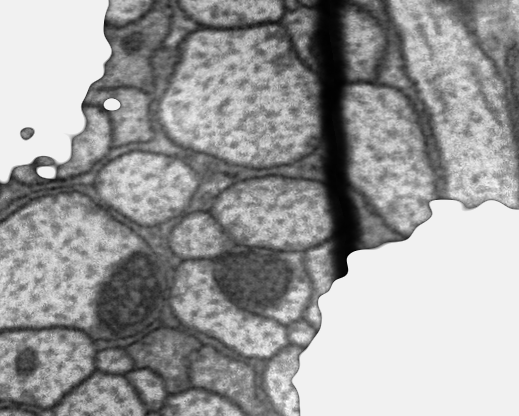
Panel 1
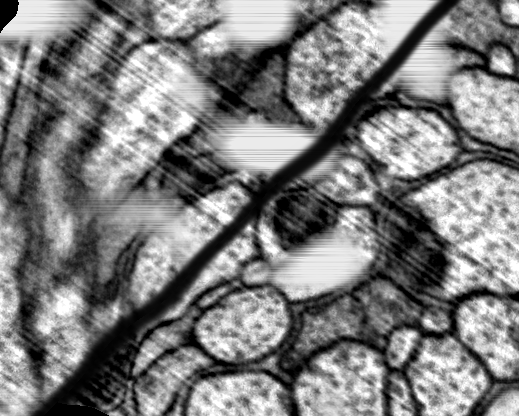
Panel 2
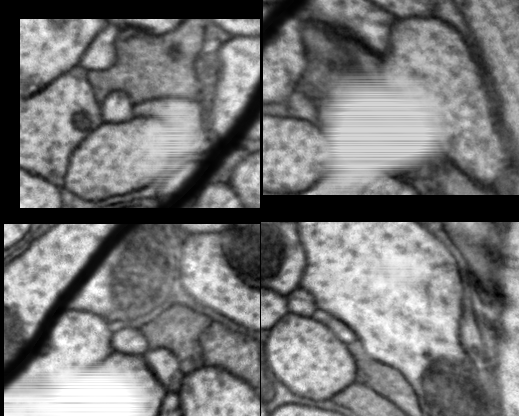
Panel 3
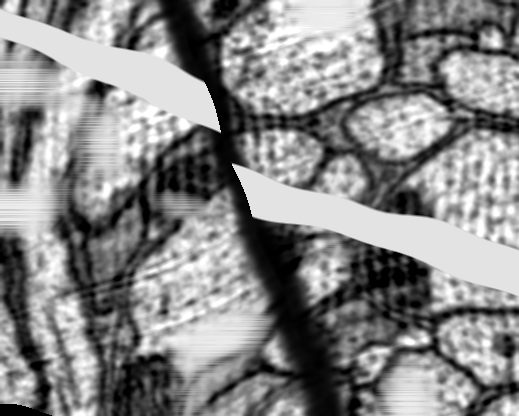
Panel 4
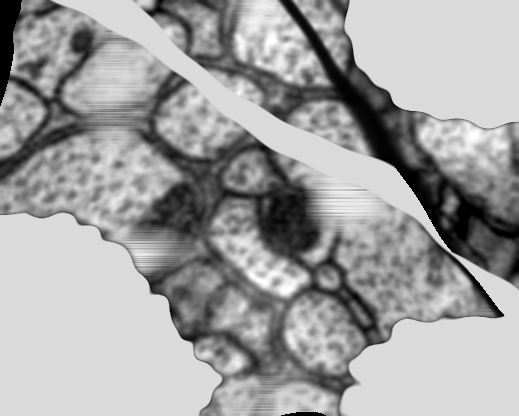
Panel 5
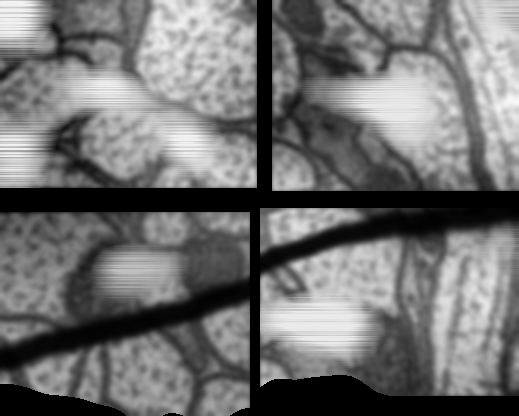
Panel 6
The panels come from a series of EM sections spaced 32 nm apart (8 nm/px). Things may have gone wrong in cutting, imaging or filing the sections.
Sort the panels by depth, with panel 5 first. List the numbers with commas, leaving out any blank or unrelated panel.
5, 2, 4, 3, 6, 1

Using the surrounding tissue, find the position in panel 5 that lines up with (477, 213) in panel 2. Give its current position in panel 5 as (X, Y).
(108, 188)

